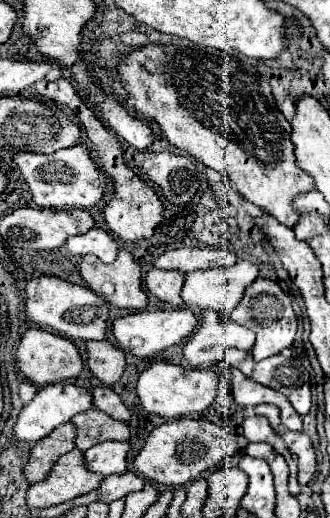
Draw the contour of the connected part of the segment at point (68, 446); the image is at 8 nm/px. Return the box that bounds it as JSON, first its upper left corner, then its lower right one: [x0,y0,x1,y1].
[24,423,76,483]

